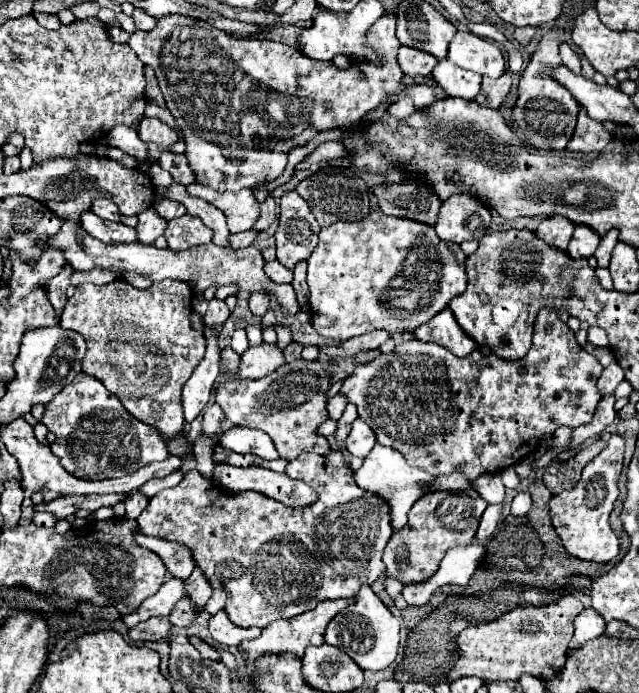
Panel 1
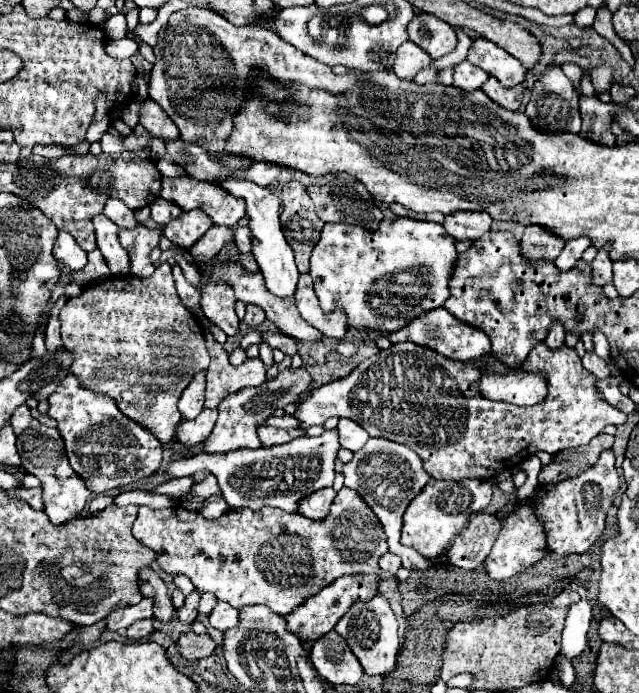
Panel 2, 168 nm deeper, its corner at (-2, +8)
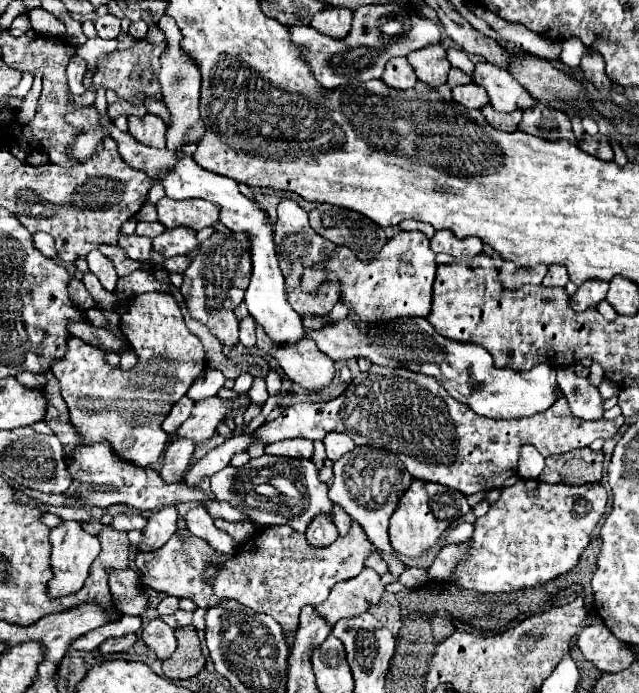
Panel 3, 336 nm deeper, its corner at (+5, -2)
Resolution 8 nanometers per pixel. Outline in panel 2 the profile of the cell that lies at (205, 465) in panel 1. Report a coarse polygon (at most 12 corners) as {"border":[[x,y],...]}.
{"border":[[210,474],[194,482],[190,494],[202,500],[220,494],[216,478]]}

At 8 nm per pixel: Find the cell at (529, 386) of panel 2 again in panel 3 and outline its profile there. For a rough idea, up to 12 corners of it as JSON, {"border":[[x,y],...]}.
{"border":[[427,318],[357,328],[305,338],[333,362],[367,358],[441,384],[487,418],[525,418],[559,398],[555,370],[495,368],[477,344]]}

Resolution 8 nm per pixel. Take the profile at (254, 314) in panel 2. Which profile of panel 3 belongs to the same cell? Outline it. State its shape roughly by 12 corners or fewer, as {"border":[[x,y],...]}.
{"border":[[243,318],[239,324],[239,344],[255,344],[255,320]]}

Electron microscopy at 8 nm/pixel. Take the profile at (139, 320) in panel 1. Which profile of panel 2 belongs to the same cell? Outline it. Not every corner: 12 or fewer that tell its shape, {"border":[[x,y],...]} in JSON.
{"border":[[171,266],[82,288],[64,346],[82,386],[172,442],[208,368]]}

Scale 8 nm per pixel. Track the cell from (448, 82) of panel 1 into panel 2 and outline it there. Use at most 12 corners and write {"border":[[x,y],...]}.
{"border":[[468,64],[454,66],[454,86],[464,92],[478,90],[488,72]]}

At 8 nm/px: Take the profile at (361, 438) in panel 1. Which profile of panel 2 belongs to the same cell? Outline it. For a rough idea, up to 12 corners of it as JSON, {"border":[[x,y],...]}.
{"border":[[340,418],[340,446],[358,452],[370,438],[360,424]]}

